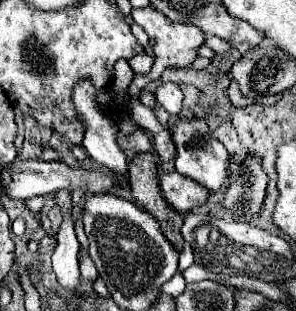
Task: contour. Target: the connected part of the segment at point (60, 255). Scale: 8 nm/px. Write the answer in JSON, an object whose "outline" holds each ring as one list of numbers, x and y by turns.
{"outline":[[58,190,56,194,58,206,62,212,62,224,56,232,58,246,52,252,52,268,56,272,56,278,60,286,76,294,80,284,80,270,78,270,78,240,74,234,74,220,72,220,72,192,70,190]]}

